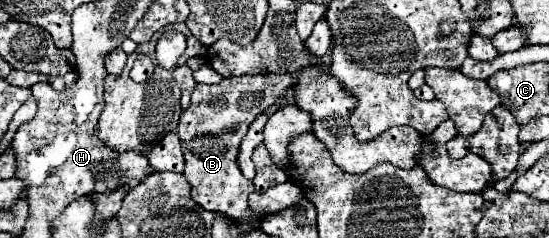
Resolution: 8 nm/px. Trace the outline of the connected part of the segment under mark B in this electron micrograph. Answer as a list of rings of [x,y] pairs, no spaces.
[[[257,74],[223,78],[219,84],[197,84],[191,104],[183,110],[177,134],[185,154],[185,178],[191,184],[191,198],[209,212],[223,212],[229,218],[251,218],[247,196],[255,190],[253,182],[243,178],[235,156],[241,138],[247,134],[255,116],[263,114],[275,100],[295,84],[295,78],[283,74]]]

